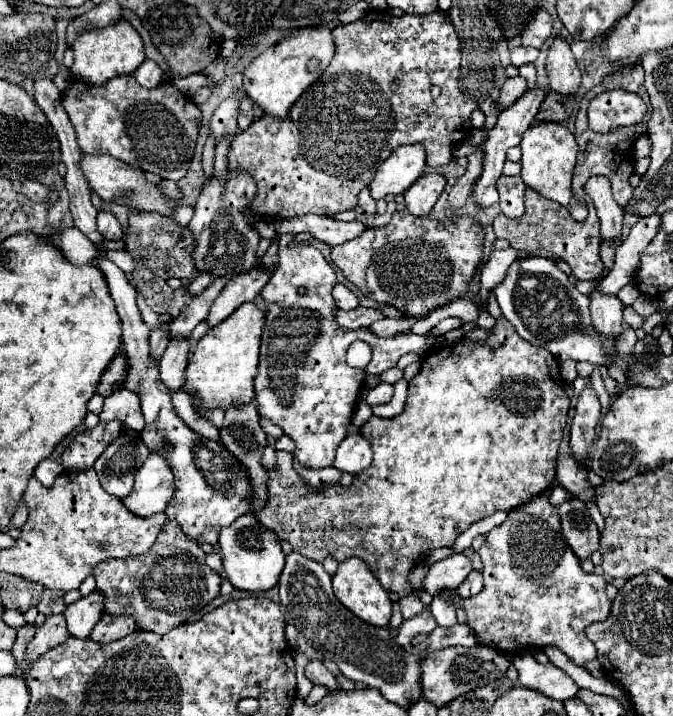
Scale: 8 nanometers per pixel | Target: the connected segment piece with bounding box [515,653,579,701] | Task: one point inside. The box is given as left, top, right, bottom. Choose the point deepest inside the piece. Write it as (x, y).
(550, 680)

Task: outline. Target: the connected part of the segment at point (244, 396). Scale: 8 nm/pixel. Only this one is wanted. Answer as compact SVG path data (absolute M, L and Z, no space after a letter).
M243 303L197 341L181 387L193 401L199 401L199 407L195 409L197 417L205 417L203 413L211 409L243 407L253 399L253 377L257 375L263 319L263 311L257 309L255 303Z

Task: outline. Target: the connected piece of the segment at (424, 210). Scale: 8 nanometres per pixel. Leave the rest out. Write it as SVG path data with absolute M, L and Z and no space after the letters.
M429 173L419 177L407 191L405 191L405 205L407 211L415 217L427 217L443 193L447 179L439 173Z

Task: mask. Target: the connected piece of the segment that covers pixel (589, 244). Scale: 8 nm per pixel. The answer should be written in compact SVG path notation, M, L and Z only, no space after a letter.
M531 187L525 189L525 213L519 219L511 219L505 215L497 215L493 221L493 229L497 239L507 239L513 249L521 249L527 255L537 255L537 257L551 257L551 259L561 259L565 261L573 275L579 281L591 281L597 275L603 273L603 263L599 256L601 246L600 223L596 209L588 200L589 215L585 221L575 221L569 213L567 207L545 199Z

